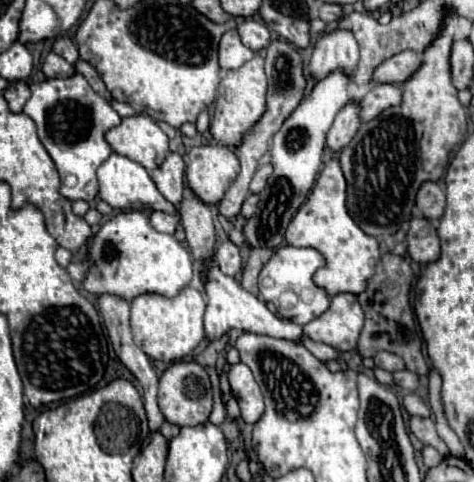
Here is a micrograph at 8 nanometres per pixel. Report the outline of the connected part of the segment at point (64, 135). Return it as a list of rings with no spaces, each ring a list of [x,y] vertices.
[[[80,74],[70,78],[50,78],[40,84],[32,84],[30,88],[32,96],[24,106],[24,114],[36,122],[38,138],[58,168],[62,180],[60,194],[68,200],[92,202],[98,194],[96,170],[112,152],[104,140],[104,132],[118,126],[122,118],[88,86]]]

